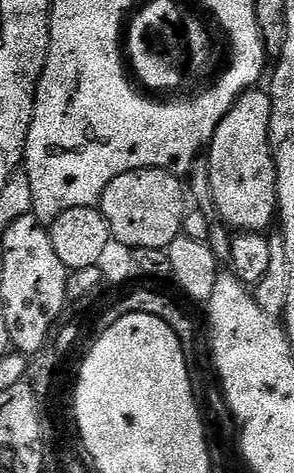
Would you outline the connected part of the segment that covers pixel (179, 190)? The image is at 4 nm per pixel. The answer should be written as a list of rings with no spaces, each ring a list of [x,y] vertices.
[[[159,168],[132,170],[112,178],[108,190],[104,190],[100,211],[108,222],[111,237],[128,250],[138,248],[169,249],[176,237],[183,235],[183,224],[187,220],[188,192],[183,181],[170,172]]]

